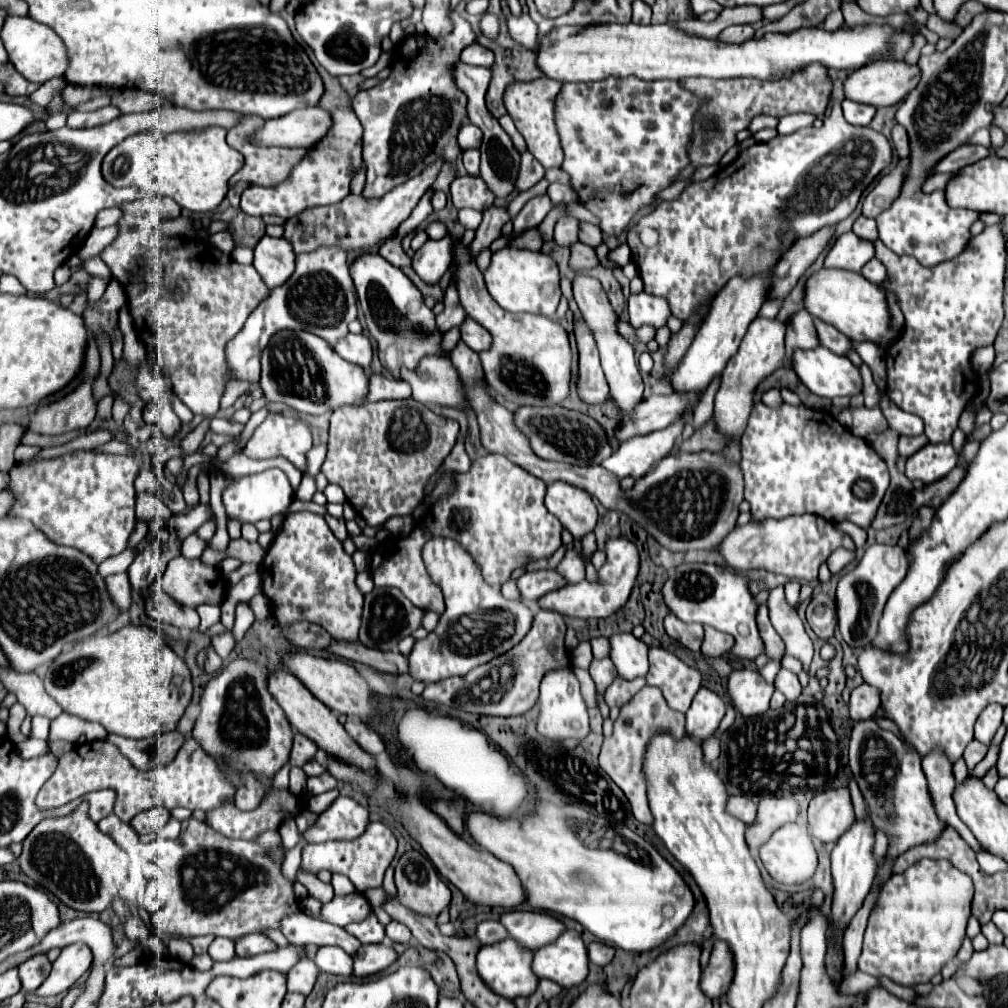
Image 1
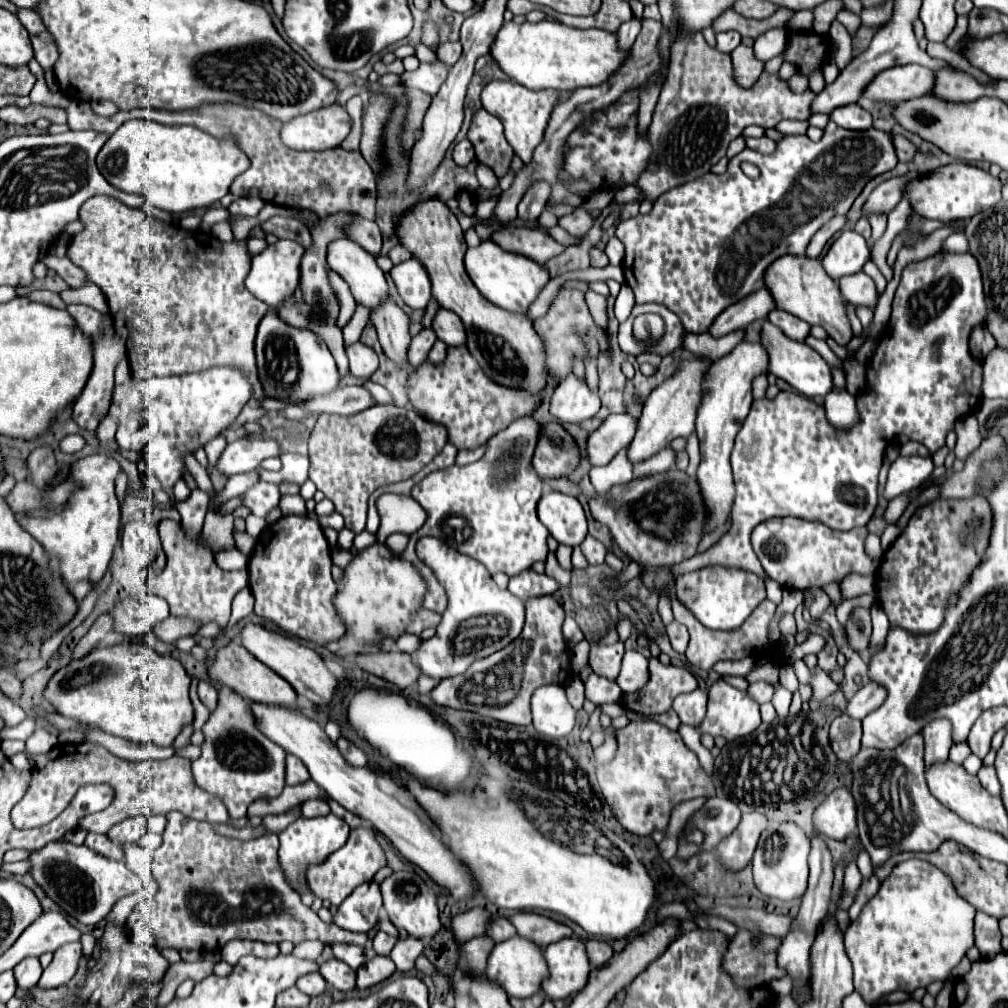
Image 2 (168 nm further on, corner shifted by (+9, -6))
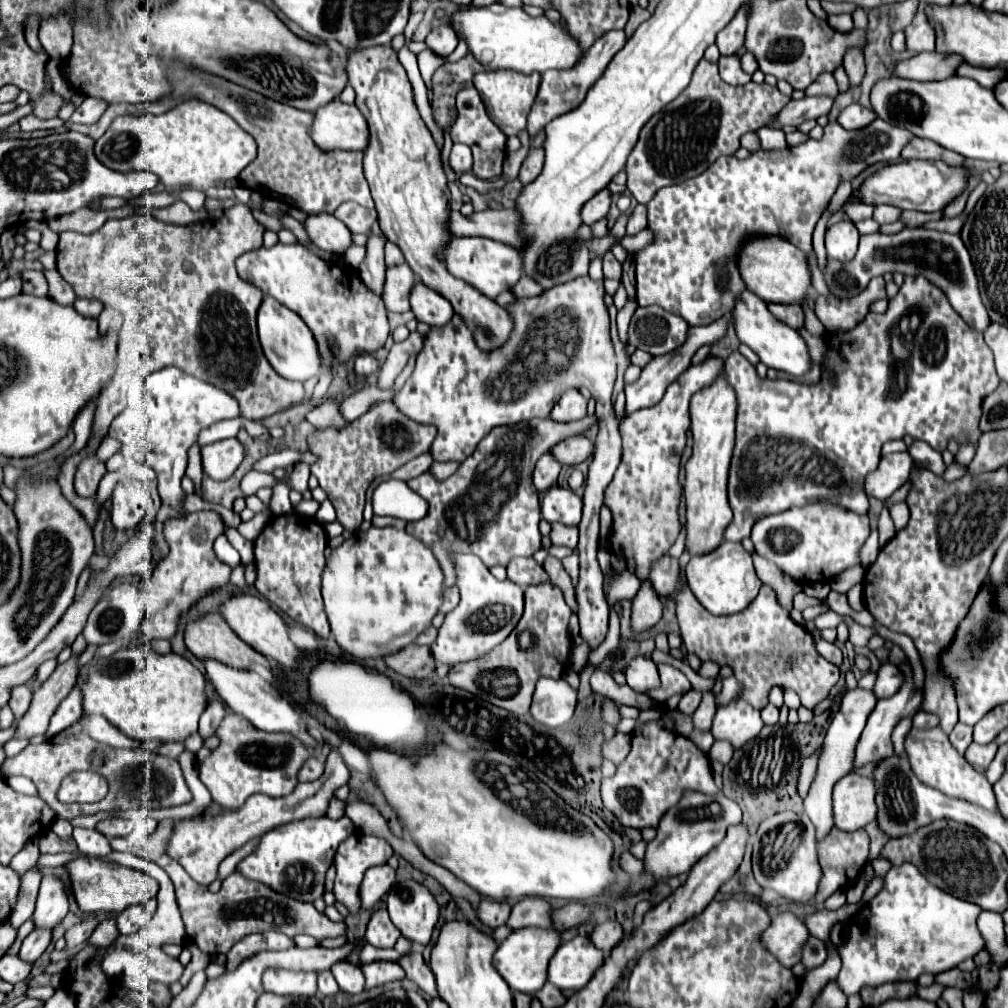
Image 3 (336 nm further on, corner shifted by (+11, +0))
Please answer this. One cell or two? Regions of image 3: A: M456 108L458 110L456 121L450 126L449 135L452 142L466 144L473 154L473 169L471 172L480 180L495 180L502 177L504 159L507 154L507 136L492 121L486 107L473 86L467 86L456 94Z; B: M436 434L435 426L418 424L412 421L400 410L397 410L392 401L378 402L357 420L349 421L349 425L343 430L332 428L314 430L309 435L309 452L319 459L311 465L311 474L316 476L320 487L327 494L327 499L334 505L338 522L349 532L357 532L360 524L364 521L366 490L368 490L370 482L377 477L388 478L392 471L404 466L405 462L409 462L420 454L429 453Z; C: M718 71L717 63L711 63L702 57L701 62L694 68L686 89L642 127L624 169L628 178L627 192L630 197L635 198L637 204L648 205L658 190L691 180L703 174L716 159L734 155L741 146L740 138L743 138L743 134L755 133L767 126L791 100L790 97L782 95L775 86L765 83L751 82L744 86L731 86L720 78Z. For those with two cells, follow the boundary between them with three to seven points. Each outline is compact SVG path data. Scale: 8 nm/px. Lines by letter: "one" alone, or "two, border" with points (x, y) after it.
A: one
B: one
C: one

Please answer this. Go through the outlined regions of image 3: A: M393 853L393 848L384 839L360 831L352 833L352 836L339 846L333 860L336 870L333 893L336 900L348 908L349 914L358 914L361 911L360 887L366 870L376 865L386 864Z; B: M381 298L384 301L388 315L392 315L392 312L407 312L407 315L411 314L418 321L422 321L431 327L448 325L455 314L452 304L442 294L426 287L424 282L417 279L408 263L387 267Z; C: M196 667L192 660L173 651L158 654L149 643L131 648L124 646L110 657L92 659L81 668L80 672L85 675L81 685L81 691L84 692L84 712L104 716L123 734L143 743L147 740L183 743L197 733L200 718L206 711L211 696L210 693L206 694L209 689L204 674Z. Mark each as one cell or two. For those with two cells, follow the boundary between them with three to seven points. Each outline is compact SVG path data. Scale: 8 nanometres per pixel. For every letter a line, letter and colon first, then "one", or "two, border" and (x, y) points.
A: one
B: two, border (417, 279), (409, 291), (410, 313)
C: one

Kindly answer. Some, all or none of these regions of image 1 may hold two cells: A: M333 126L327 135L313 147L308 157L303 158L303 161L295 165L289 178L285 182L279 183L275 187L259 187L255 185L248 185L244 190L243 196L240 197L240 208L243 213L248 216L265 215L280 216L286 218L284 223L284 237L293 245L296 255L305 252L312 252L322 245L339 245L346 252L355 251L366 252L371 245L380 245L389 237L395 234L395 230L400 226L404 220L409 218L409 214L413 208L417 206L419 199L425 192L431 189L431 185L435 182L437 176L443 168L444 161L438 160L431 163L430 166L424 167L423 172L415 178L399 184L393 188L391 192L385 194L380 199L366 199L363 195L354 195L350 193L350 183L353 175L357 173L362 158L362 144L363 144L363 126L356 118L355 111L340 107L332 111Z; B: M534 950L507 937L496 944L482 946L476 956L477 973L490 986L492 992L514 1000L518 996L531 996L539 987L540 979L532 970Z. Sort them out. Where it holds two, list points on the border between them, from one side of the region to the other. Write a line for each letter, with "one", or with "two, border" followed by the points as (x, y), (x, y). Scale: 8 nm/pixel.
A: two, border (349, 193), (335, 203), (307, 207), (286, 219)
B: one

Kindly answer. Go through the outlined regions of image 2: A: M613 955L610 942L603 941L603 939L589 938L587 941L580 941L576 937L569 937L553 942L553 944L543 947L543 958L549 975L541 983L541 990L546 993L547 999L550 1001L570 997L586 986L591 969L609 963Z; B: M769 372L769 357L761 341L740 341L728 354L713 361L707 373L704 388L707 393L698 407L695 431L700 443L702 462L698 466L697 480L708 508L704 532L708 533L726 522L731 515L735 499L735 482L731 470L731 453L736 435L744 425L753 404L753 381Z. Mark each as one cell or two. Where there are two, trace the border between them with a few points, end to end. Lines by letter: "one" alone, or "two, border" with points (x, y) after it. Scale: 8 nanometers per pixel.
A: two, border (585, 941), (585, 954), (591, 968)
B: one

